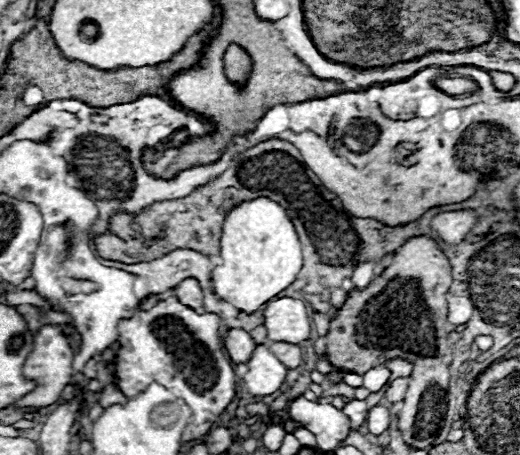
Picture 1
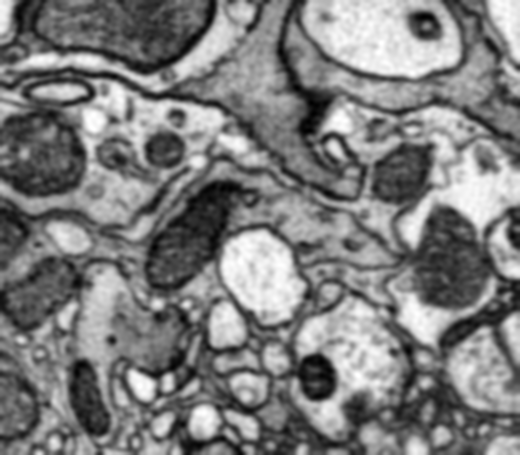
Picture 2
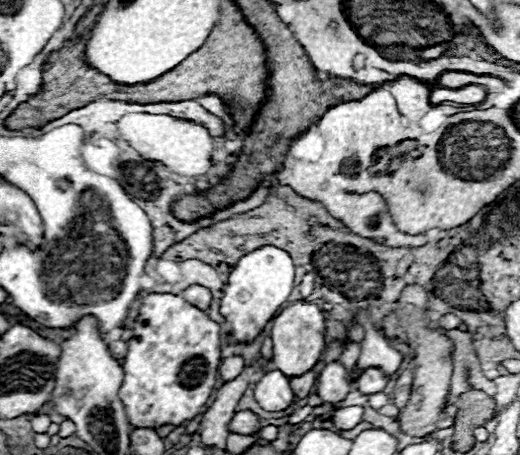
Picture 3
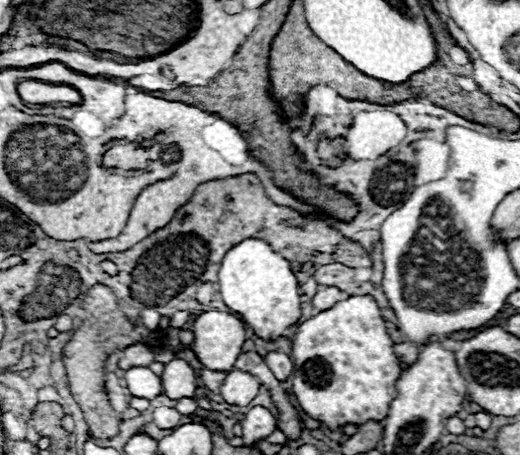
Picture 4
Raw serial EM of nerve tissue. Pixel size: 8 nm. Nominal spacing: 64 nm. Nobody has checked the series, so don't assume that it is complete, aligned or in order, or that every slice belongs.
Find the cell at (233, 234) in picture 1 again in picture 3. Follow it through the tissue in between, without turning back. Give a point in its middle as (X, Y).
(263, 279)

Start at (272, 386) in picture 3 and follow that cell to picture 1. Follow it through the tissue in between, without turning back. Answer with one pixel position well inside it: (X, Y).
(263, 374)

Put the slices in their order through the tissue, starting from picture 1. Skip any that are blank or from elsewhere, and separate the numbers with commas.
1, 2, 4, 3

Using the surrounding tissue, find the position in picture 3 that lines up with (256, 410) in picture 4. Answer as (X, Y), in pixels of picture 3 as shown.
(252, 414)

